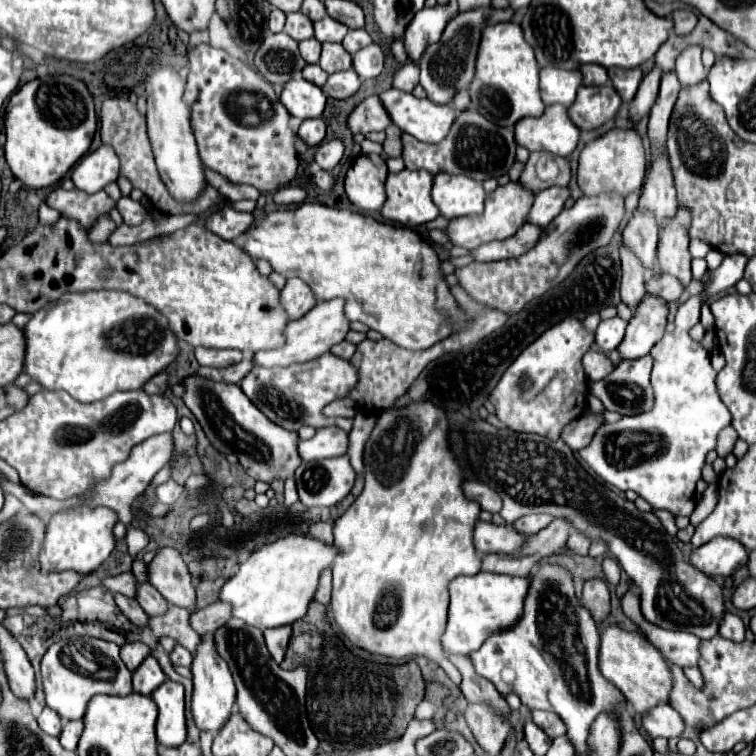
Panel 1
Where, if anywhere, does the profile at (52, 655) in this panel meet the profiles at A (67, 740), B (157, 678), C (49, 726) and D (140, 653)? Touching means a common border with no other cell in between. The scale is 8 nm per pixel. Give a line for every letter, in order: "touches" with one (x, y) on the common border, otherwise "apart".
A: touches (73, 719)
B: touches (131, 682)
C: touches (56, 713)
D: touches (123, 661)

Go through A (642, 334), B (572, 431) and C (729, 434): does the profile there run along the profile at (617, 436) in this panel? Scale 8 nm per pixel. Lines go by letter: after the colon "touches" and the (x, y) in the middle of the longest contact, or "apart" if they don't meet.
A: touches (655, 343)
B: touches (589, 440)
C: touches (719, 434)

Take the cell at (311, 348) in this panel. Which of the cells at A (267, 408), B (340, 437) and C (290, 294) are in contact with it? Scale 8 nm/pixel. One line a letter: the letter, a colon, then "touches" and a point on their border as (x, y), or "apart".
A: touches (292, 363)
B: apart
C: touches (304, 313)

